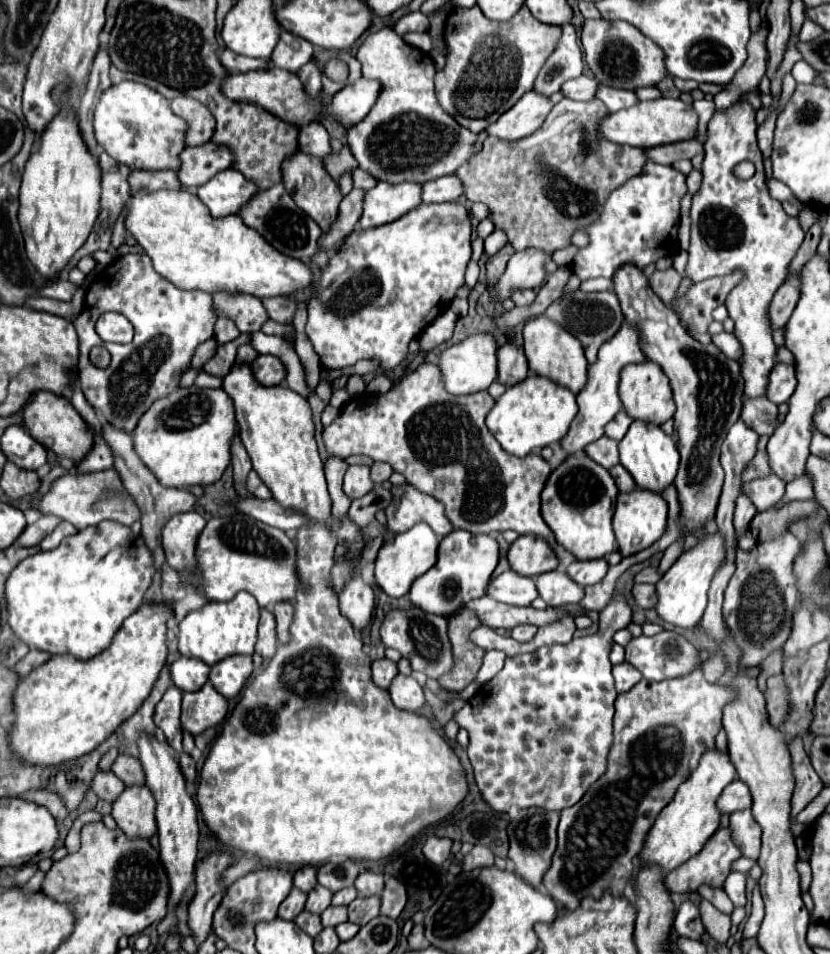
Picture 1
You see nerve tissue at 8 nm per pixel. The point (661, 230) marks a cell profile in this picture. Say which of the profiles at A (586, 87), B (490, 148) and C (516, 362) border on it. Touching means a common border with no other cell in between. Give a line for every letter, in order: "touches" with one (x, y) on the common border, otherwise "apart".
A: apart
B: touches (612, 191)
C: apart

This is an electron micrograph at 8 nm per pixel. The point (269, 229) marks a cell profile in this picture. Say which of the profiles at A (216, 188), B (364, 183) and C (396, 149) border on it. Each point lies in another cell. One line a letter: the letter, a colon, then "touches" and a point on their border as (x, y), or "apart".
A: touches (246, 201)
B: apart
C: apart

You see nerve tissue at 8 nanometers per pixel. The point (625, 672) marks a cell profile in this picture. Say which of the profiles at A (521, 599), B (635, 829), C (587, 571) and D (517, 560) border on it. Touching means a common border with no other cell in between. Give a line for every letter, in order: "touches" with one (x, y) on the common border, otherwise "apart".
A: apart
B: touches (631, 688)
C: apart
D: apart

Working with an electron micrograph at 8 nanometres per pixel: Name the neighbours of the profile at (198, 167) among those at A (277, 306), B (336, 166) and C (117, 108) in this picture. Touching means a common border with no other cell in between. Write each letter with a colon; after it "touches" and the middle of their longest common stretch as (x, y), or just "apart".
A: apart
B: apart
C: touches (179, 158)

